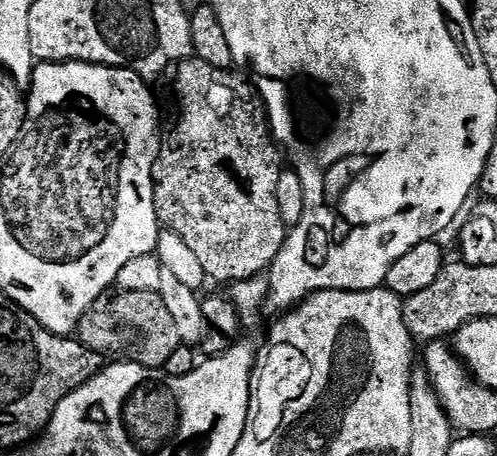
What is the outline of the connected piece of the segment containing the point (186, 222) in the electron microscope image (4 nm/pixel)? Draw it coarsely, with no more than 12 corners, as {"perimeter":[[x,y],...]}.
{"perimeter":[[177,63],[159,223],[207,279],[265,275],[284,169],[253,81]]}

